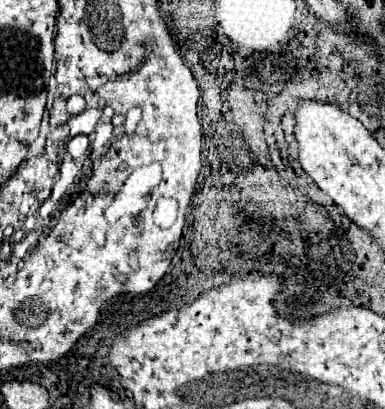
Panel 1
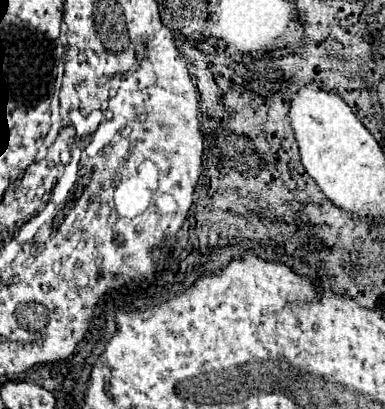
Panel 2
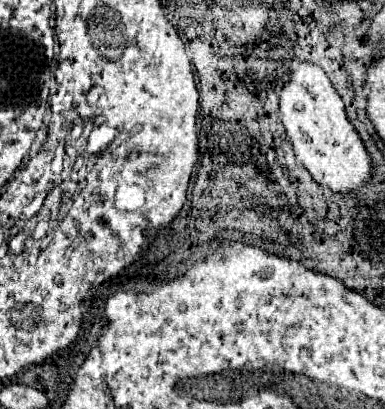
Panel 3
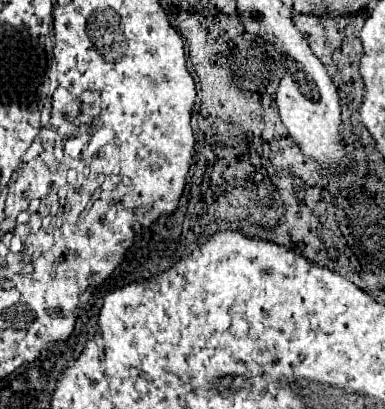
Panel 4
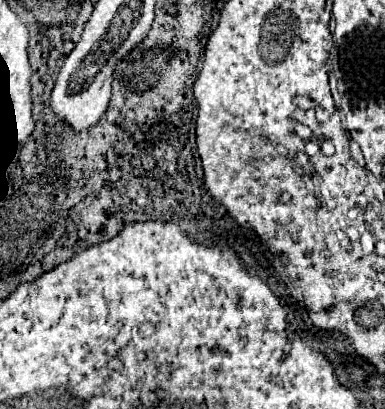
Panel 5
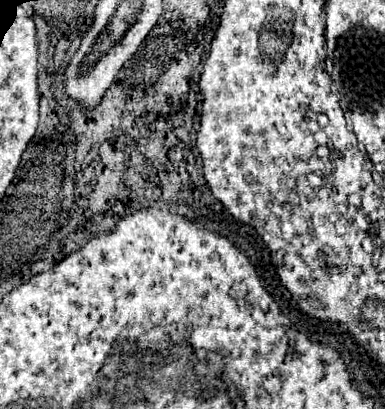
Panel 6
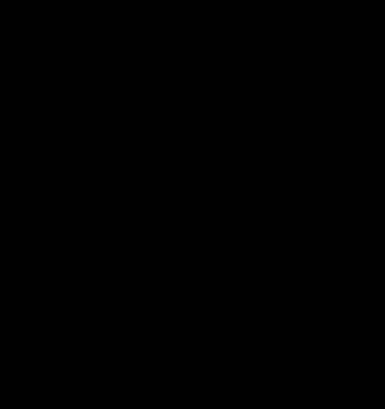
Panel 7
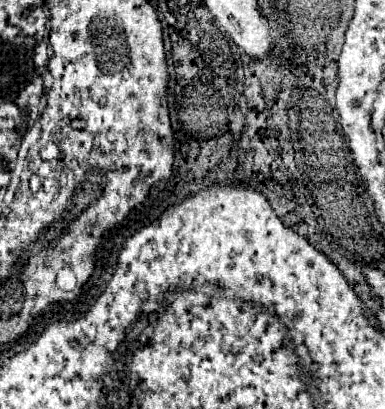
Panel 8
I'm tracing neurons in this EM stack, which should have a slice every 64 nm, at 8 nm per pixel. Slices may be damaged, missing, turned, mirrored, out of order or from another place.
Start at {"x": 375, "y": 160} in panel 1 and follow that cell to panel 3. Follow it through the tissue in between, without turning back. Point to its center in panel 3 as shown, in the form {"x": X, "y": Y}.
{"x": 313, "y": 113}

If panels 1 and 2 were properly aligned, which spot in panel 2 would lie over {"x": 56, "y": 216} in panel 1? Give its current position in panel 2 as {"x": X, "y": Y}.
{"x": 59, "y": 217}

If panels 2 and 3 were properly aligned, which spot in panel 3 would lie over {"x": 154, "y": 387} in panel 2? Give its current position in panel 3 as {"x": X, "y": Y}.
{"x": 152, "y": 385}

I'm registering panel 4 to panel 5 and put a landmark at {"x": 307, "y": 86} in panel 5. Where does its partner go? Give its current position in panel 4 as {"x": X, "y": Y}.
{"x": 77, "y": 86}

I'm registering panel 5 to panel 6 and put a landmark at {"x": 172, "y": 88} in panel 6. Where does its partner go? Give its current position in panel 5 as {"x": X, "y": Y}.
{"x": 175, "y": 90}

